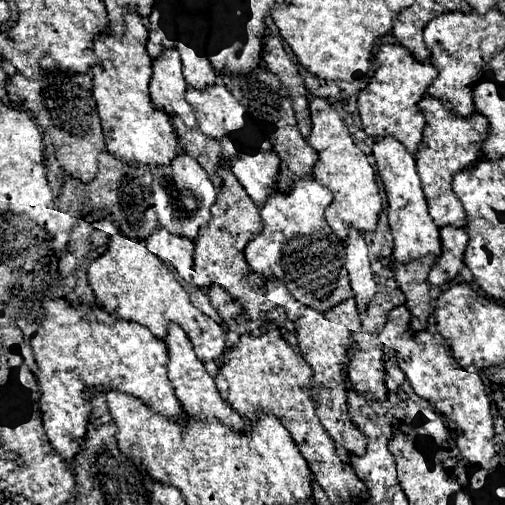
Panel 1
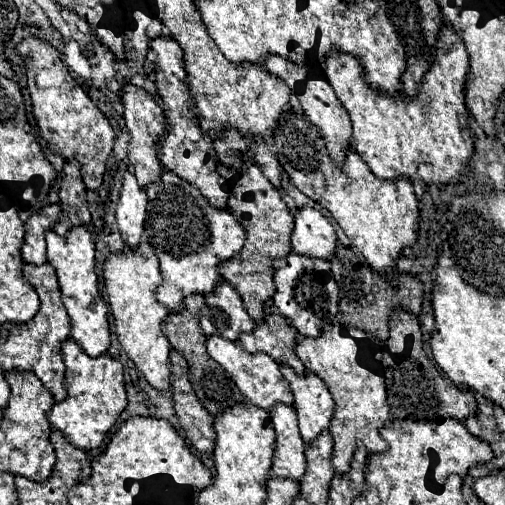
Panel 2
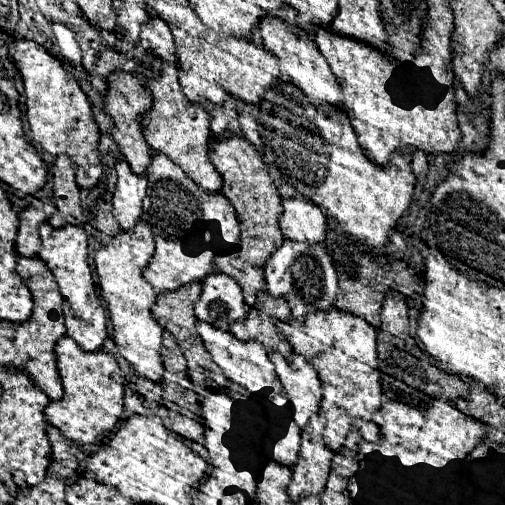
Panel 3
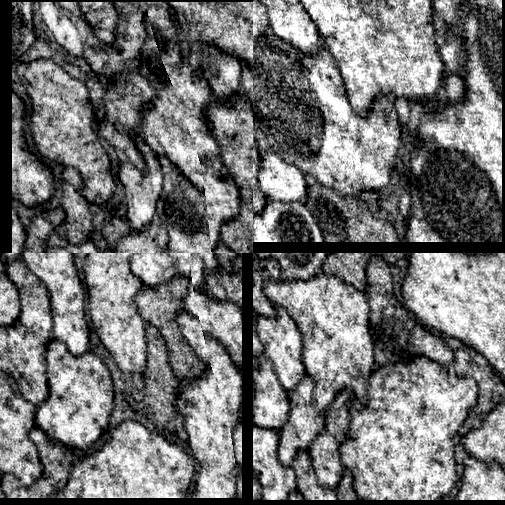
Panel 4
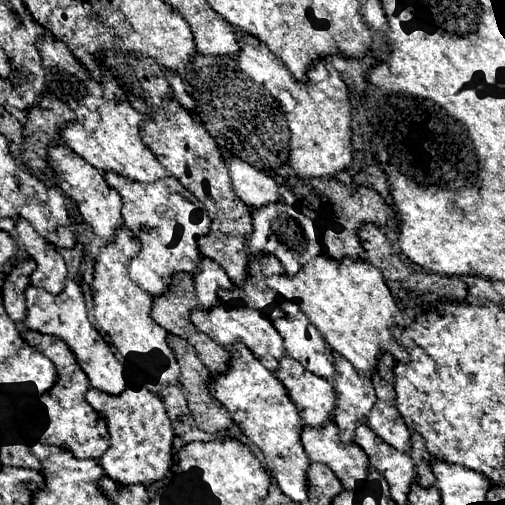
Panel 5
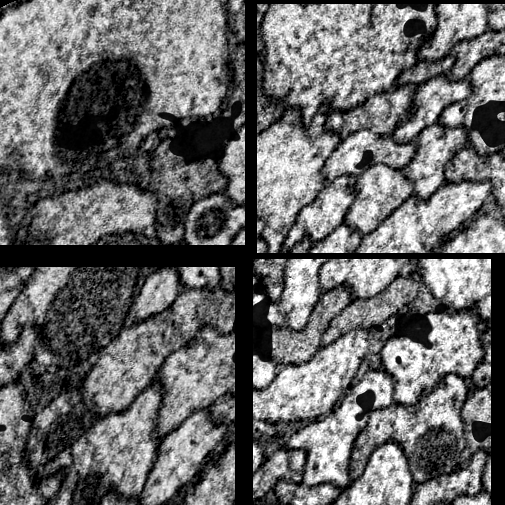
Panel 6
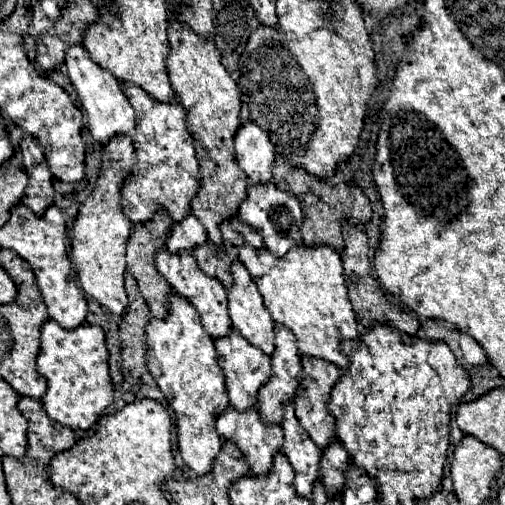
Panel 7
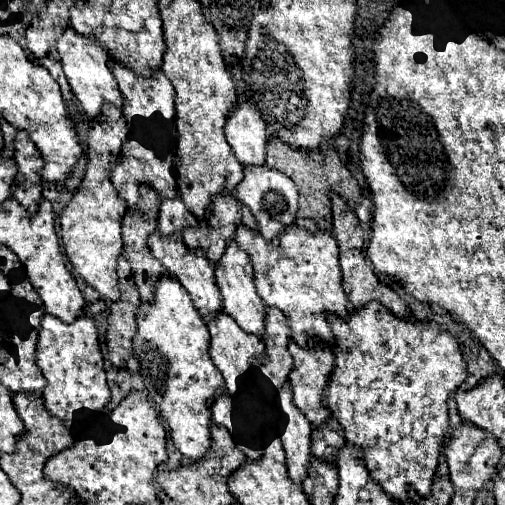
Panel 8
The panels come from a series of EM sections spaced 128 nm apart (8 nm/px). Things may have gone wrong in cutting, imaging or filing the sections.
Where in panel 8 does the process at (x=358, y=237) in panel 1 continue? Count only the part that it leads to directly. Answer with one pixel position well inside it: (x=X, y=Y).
(x=86, y=65)

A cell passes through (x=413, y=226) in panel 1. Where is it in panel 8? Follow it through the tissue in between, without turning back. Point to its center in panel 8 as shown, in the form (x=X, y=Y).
(x=33, y=239)

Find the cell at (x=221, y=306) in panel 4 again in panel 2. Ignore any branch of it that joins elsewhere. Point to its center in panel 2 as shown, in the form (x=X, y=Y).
(x=259, y=378)

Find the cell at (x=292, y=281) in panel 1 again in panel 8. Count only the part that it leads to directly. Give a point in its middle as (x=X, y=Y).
(x=149, y=103)

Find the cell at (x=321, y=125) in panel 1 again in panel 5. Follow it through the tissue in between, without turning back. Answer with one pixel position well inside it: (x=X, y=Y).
(x=121, y=309)

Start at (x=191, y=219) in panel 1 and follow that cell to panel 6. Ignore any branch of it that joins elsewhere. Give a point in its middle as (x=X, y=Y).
(x=212, y=223)

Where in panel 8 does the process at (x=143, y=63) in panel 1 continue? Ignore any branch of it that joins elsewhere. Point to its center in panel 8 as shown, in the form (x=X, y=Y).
(x=299, y=272)

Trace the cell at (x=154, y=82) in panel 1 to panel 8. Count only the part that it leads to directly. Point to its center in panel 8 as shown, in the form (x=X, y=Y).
(x=234, y=275)

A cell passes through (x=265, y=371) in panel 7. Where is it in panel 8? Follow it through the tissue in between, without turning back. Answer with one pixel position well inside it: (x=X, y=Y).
(x=232, y=350)

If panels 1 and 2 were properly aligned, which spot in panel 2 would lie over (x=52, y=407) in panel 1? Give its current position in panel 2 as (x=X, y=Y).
(x=470, y=110)

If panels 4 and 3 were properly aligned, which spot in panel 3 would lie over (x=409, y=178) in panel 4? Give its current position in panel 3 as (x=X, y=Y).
(x=416, y=205)

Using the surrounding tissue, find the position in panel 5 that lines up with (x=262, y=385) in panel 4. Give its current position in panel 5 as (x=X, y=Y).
(x=314, y=392)

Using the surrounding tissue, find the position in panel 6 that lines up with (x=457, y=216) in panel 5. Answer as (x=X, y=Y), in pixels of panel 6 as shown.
(x=178, y=48)

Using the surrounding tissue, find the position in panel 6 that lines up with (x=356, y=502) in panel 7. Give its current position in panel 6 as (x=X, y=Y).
(x=430, y=49)

